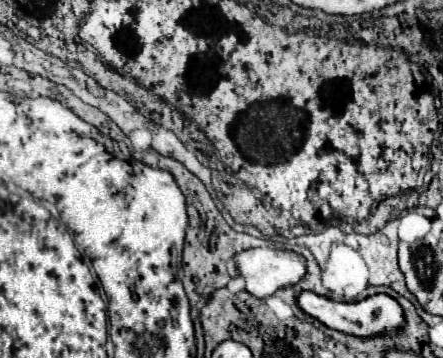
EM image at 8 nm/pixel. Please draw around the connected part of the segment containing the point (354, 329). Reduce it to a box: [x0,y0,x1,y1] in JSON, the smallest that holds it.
[299,291,405,337]

